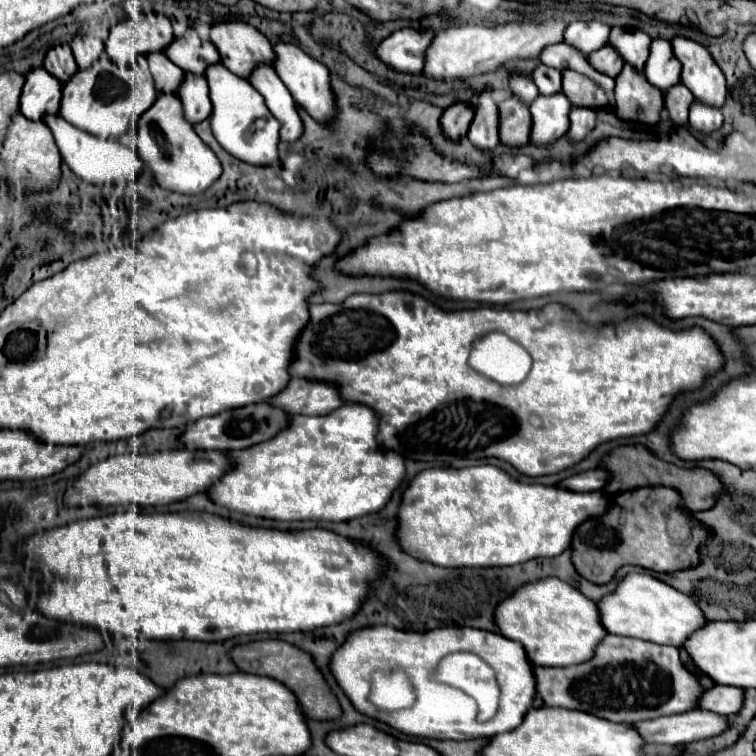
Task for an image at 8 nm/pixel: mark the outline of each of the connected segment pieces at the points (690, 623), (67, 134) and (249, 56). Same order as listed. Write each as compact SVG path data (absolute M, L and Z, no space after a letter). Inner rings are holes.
M627 573L617 583L617 589L597 603L597 609L599 621L607 633L621 637L637 637L657 645L681 647L689 633L697 631L701 625L707 623L705 617L701 617L697 605L689 601L689 597L677 593L677 589L669 587L663 581L641 573Z
M45 115L43 121L47 123L47 127L51 129L53 137L55 137L55 143L61 151L61 157L63 161L73 169L73 173L77 177L81 177L83 181L89 181L93 185L103 185L103 183L117 183L117 181L135 181L137 175L143 171L145 163L139 159L139 155L127 147L127 145L121 145L117 141L109 141L109 139L99 139L99 137L93 137L73 125L69 125L63 117L59 115Z
M217 23L211 27L209 37L221 55L221 63L241 77L249 73L249 65L253 65L253 61L273 63L275 59L269 39L249 23Z

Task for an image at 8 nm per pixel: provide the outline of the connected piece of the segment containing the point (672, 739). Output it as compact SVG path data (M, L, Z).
M693 709L693 711L687 711L687 713L677 713L677 715L637 721L637 723L631 723L631 725L641 735L641 739L645 743L685 745L685 743L691 743L691 741L699 741L699 739L707 739L707 737L723 733L725 727L727 727L727 717L717 717L717 713L701 713L699 709Z

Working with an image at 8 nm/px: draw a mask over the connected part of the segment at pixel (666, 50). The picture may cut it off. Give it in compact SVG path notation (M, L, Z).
M653 39L651 55L649 55L647 63L645 63L643 73L645 73L647 81L657 85L661 91L665 91L671 85L679 83L681 63L673 55L671 41L667 41L667 39Z

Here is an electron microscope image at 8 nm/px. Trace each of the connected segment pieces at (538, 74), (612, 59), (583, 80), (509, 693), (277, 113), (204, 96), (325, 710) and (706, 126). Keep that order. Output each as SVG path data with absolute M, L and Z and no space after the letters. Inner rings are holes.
M537 65L533 71L533 81L539 87L541 95L551 95L561 91L561 71L559 69L551 69L547 65Z
M603 45L601 49L597 49L597 51L593 51L591 55L589 55L589 61L591 61L591 65L595 65L595 69L597 71L601 71L601 73L605 73L605 75L609 75L609 77L617 77L617 73L623 69L623 65L625 65L625 61L623 61L623 57L615 51L615 47L613 45Z
M571 69L563 71L563 93L565 97L569 97L573 107L587 107L587 109L607 107L605 91L589 77Z
M371 625L363 627L357 631L351 631L345 637L345 643L333 651L329 659L329 671L335 677L337 685L343 689L351 705L381 723L387 723L389 727L397 729L403 735L409 737L427 737L427 739L453 739L453 741L463 741L463 739L477 739L477 737L493 737L497 733L513 731L525 717L527 709L531 707L531 701L535 697L533 693L533 665L525 661L525 649L517 645L515 641L507 641L499 633L491 631L481 631L481 629L455 629L455 627L445 627L445 629L433 629L425 633L415 633L415 631L399 631L389 625ZM455 651L467 651L479 655L493 671L495 679L499 685L499 709L497 715L489 721L477 721L477 713L471 711L469 701L461 701L461 705L445 705L445 685L437 685L433 679L435 669L439 661ZM375 669L401 669L405 671L415 689L417 689L417 703L409 709L403 711L395 717L385 715L377 711L369 701L369 685L371 685L371 673Z
M257 63L249 75L249 83L263 95L265 105L273 113L273 117L281 123L281 139L283 141L297 141L303 133L301 117L295 111L295 101L285 89L283 81L277 77L275 69L265 63Z
M185 73L177 97L183 103L185 119L189 123L199 123L203 117L211 115L211 101L209 101L209 87L205 81L205 75L195 75L195 73Z
M253 641L253 643L245 643L245 645L235 645L231 649L229 657L237 665L239 671L253 673L253 675L265 675L265 677L271 677L271 679L283 683L285 687L289 687L295 693L299 707L303 709L303 715L307 719L335 719L341 715L335 695L331 693L331 689L323 681L321 673L317 671L313 659L309 659L305 651L293 647L285 641Z
M693 101L689 109L689 123L693 129L703 131L703 133L713 133L723 125L723 115L717 107L705 105L701 101Z

